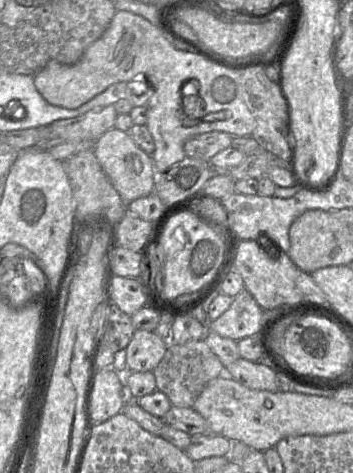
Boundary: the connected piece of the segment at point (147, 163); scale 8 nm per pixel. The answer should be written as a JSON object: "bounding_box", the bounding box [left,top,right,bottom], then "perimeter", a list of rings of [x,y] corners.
{"bounding_box":[93,128,155,203],"perimeter":[[[116,128],[106,131],[94,142],[93,152],[123,201],[130,203],[135,199],[153,193],[155,167],[152,157],[146,154],[126,132]]]}

